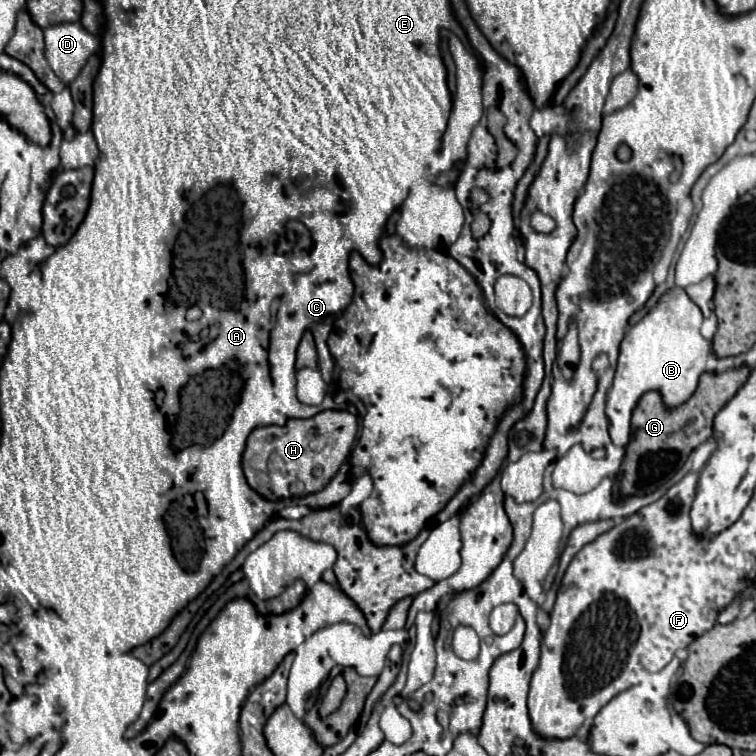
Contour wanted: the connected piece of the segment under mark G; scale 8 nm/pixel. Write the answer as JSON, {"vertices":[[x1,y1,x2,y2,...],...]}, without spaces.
{"vertices":[[739,365,721,373,703,373,697,391,681,405,669,409,663,405,659,391,649,391,641,397,633,411,633,431,627,445,625,461,617,475,617,487,621,497,651,493,665,481,669,481,689,459,691,451,713,437,713,419,723,409,723,405,737,393,737,389,749,377,751,367]]}

